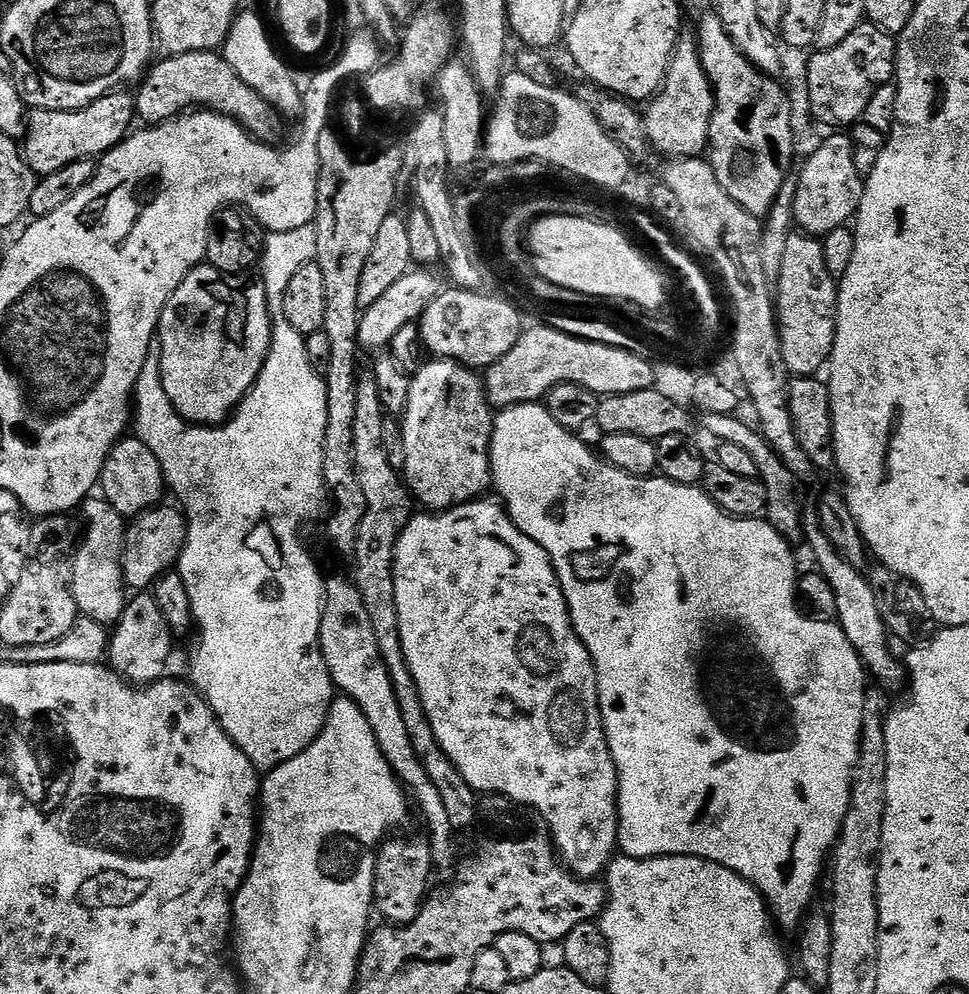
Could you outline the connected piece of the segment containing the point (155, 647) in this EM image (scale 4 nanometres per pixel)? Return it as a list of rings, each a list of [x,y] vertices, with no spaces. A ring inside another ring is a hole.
[[[140,590],[136,596],[124,605],[124,612],[116,621],[110,632],[110,639],[106,649],[106,660],[113,672],[117,672],[121,678],[133,686],[156,684],[169,675],[168,663],[172,660],[172,640],[174,633],[169,628],[166,618],[162,618],[162,610],[158,610],[158,602],[152,597],[151,591]]]

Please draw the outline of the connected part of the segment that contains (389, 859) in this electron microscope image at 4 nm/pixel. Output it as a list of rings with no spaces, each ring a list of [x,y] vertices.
[[[396,834],[385,839],[376,852],[376,869],[372,887],[375,911],[381,912],[388,919],[385,921],[392,926],[403,926],[414,922],[414,918],[418,918],[424,901],[429,895],[428,883],[432,880],[432,872],[434,873],[428,840],[423,835],[400,835],[404,834]]]

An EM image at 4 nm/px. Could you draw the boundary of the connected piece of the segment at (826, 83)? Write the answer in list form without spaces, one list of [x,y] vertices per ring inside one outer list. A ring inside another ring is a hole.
[[[865,22],[849,34],[834,50],[813,51],[808,60],[808,108],[828,130],[848,130],[861,123],[866,105],[874,98],[874,90],[893,83],[896,74],[897,37],[883,32],[878,25]]]

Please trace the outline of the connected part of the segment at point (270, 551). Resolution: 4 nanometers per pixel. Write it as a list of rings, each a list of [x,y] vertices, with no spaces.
[[[312,224],[298,226],[298,230],[286,230],[285,232],[268,232],[264,237],[264,252],[260,256],[258,265],[259,279],[266,290],[268,299],[268,313],[272,318],[272,345],[268,351],[266,362],[254,382],[254,386],[244,397],[244,403],[228,417],[222,424],[209,426],[206,424],[190,424],[181,418],[178,410],[170,402],[166,390],[162,386],[160,377],[160,341],[152,340],[146,354],[146,366],[142,366],[142,374],[138,374],[136,391],[134,393],[134,436],[146,446],[150,446],[150,454],[158,458],[158,466],[164,471],[164,482],[169,493],[176,495],[175,503],[184,514],[188,522],[188,533],[184,548],[180,552],[178,571],[182,582],[186,586],[186,594],[190,598],[192,607],[192,619],[195,631],[200,631],[200,637],[192,648],[192,677],[190,683],[206,703],[210,710],[218,718],[222,730],[236,743],[250,758],[250,762],[257,770],[271,770],[280,764],[290,762],[318,734],[324,729],[324,723],[328,717],[328,711],[334,699],[334,685],[328,672],[327,664],[323,660],[323,650],[320,649],[319,628],[323,618],[323,606],[325,597],[325,577],[320,577],[320,568],[316,565],[314,557],[308,553],[304,545],[304,527],[320,512],[320,503],[325,503],[326,489],[324,475],[322,474],[322,450],[326,438],[326,386],[324,377],[317,369],[312,367],[310,358],[306,354],[306,342],[304,336],[286,322],[284,315],[284,295],[290,287],[290,278],[302,270],[302,266],[313,263],[318,254],[318,234]]]

